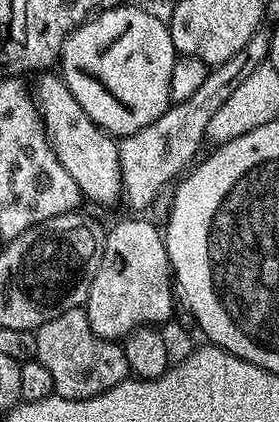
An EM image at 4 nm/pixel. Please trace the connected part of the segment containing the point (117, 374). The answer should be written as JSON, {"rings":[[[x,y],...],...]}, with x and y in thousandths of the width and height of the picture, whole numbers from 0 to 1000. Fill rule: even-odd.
{"rings":[[[294,727],[233,735],[233,744],[204,744],[204,754],[176,754],[176,763],[122,780],[122,791],[129,846],[147,867],[176,877],[201,938],[251,948],[333,943],[459,898],[462,874],[437,813],[333,791],[333,773],[319,773],[319,754]]]}

